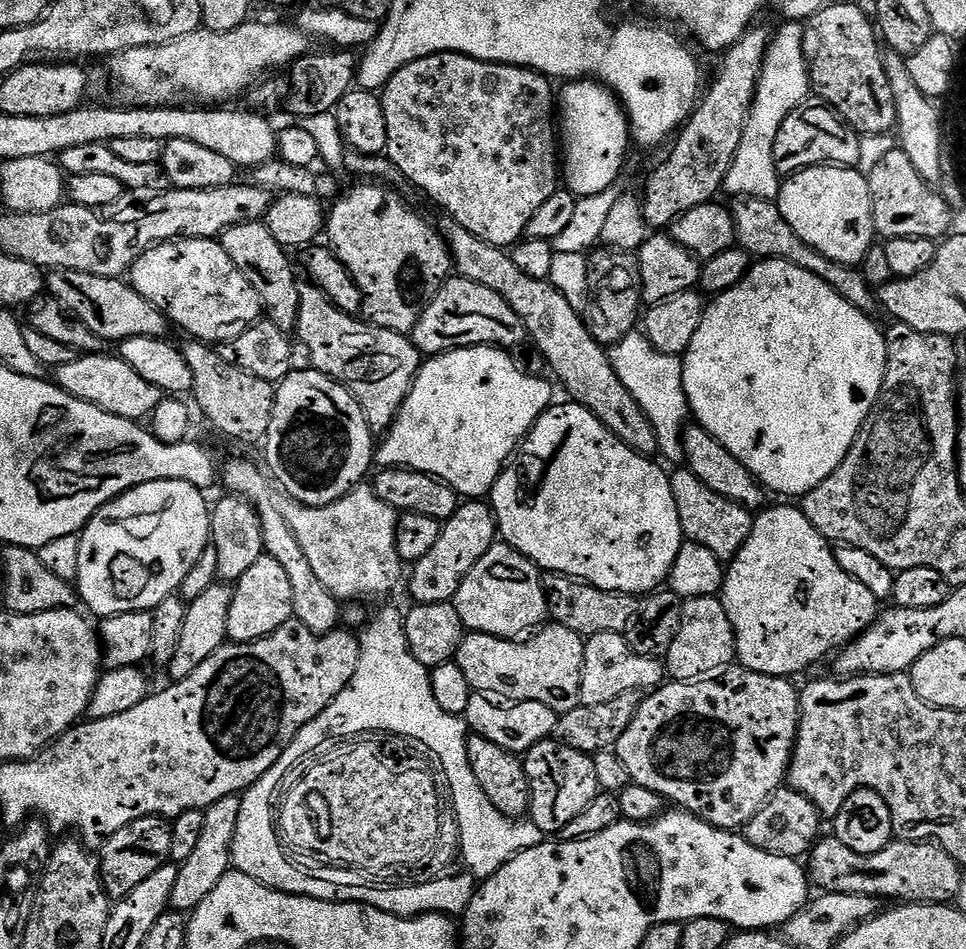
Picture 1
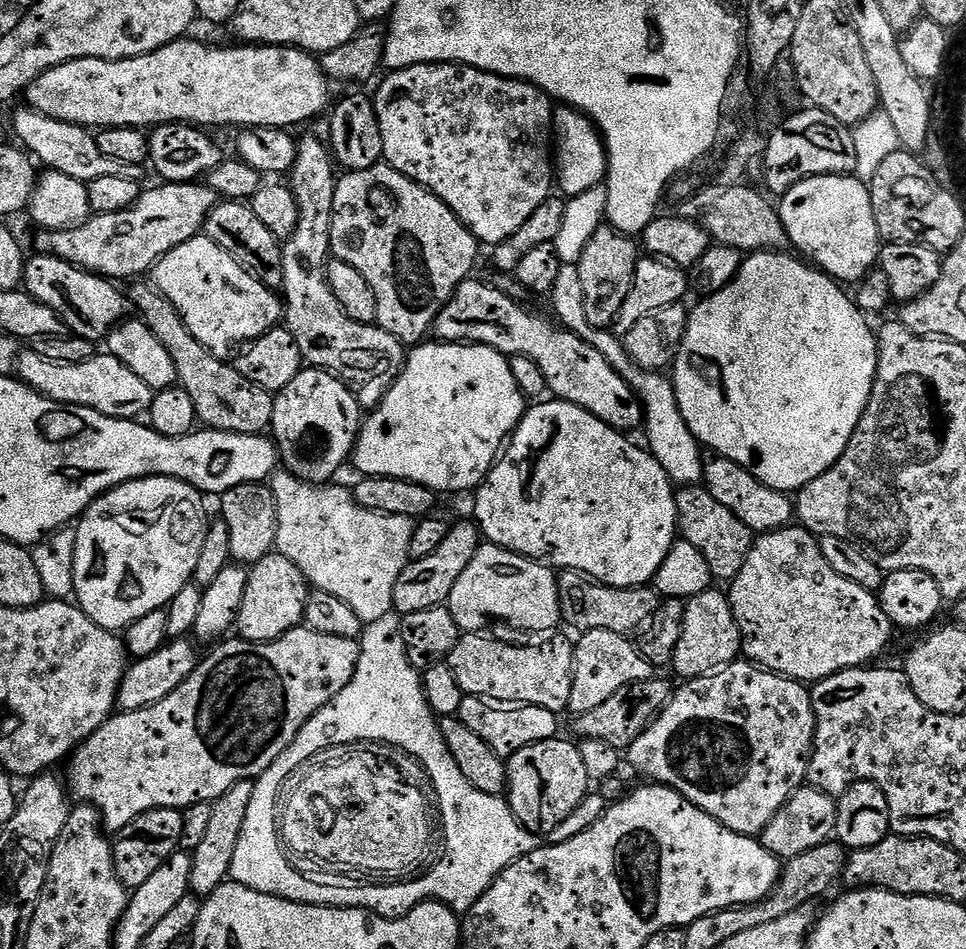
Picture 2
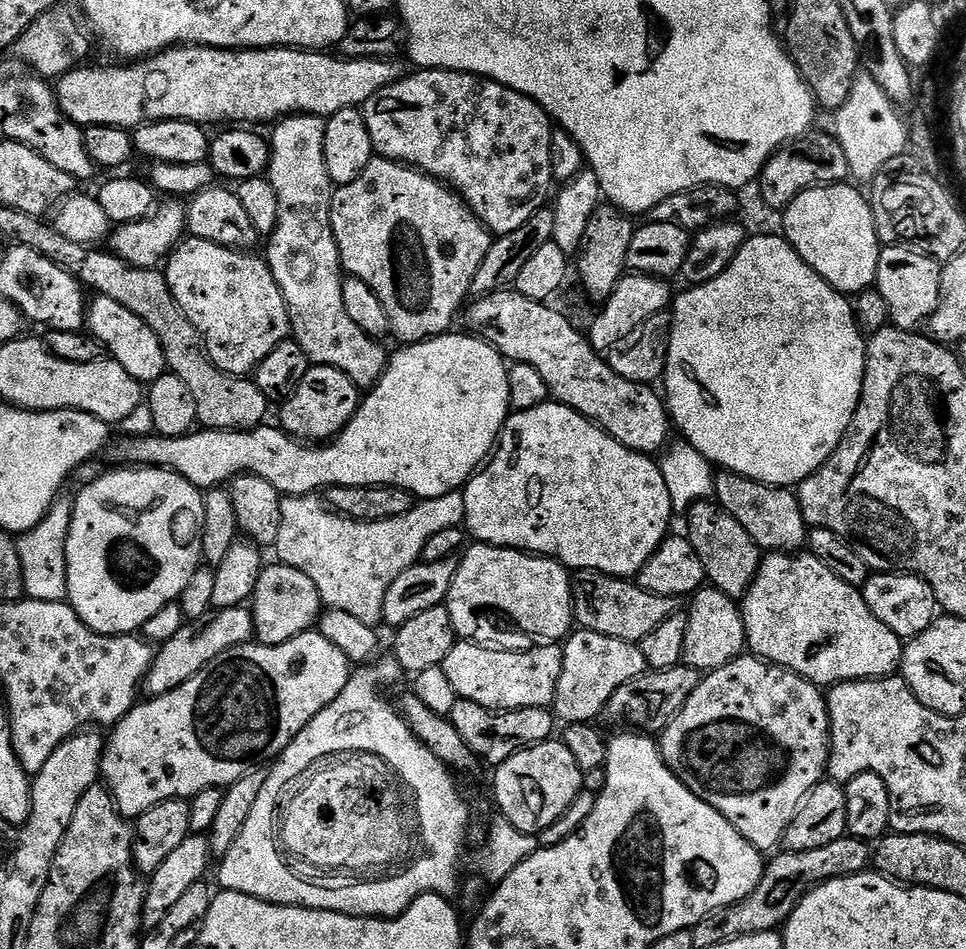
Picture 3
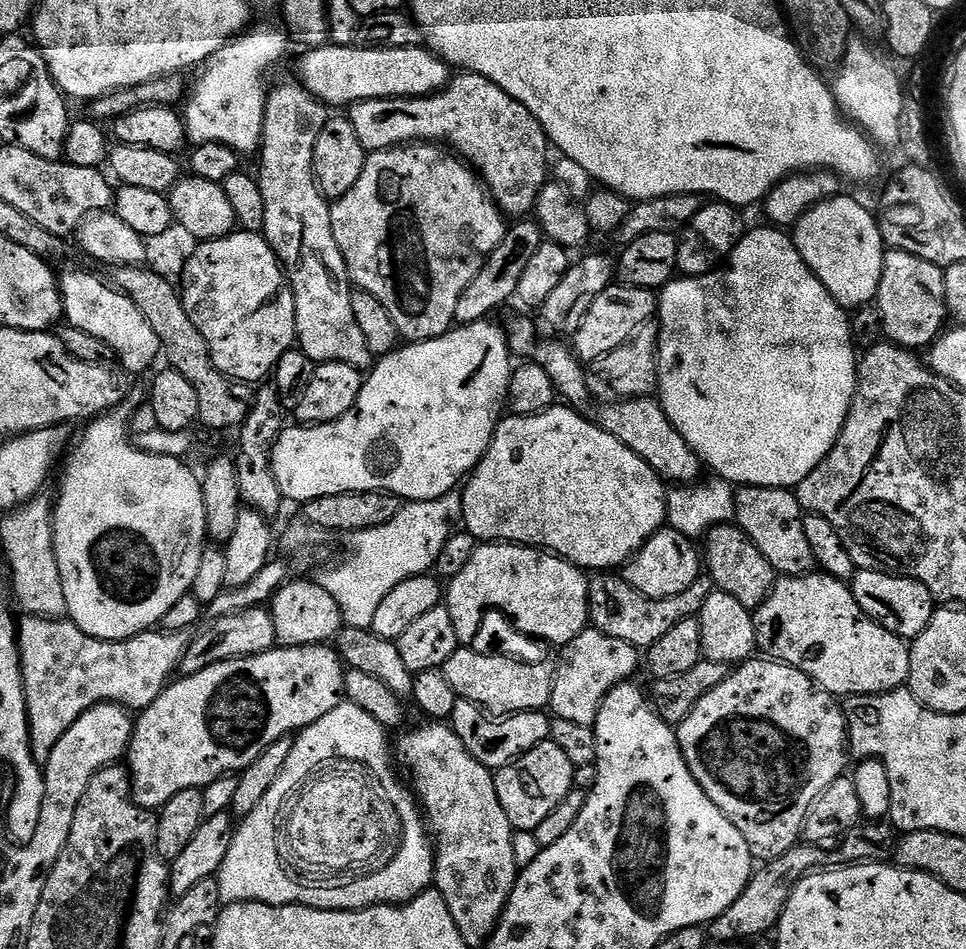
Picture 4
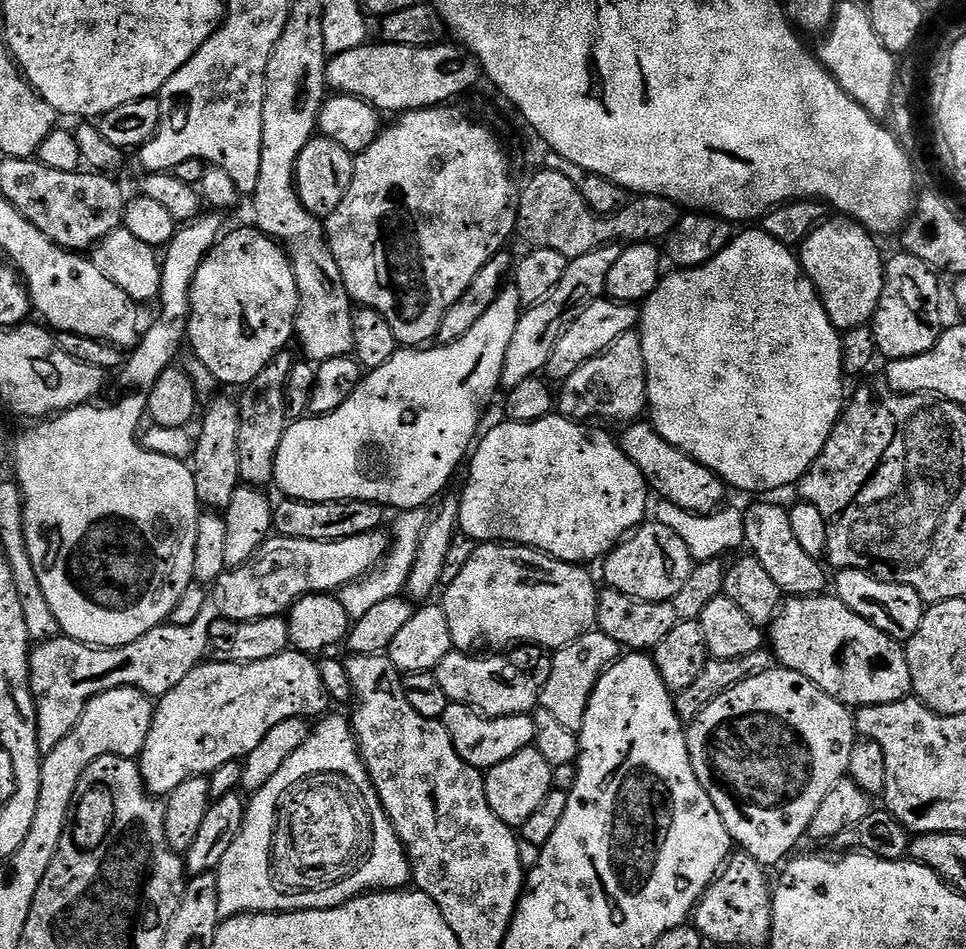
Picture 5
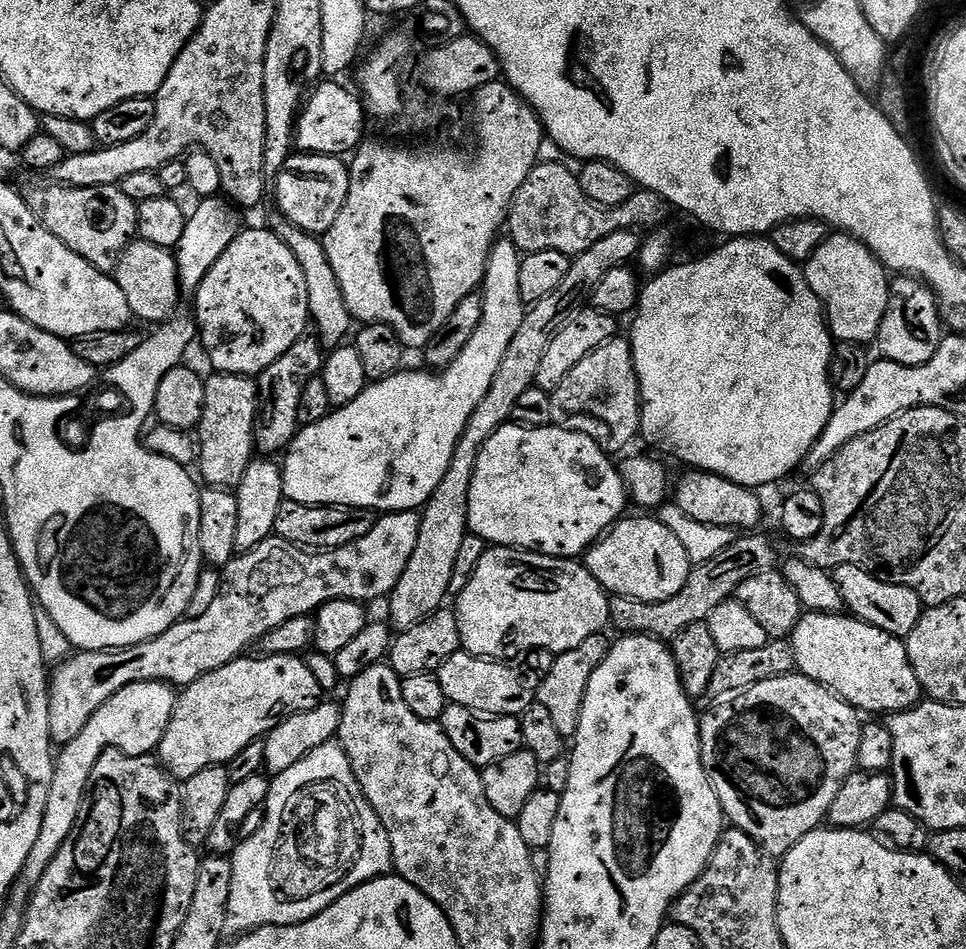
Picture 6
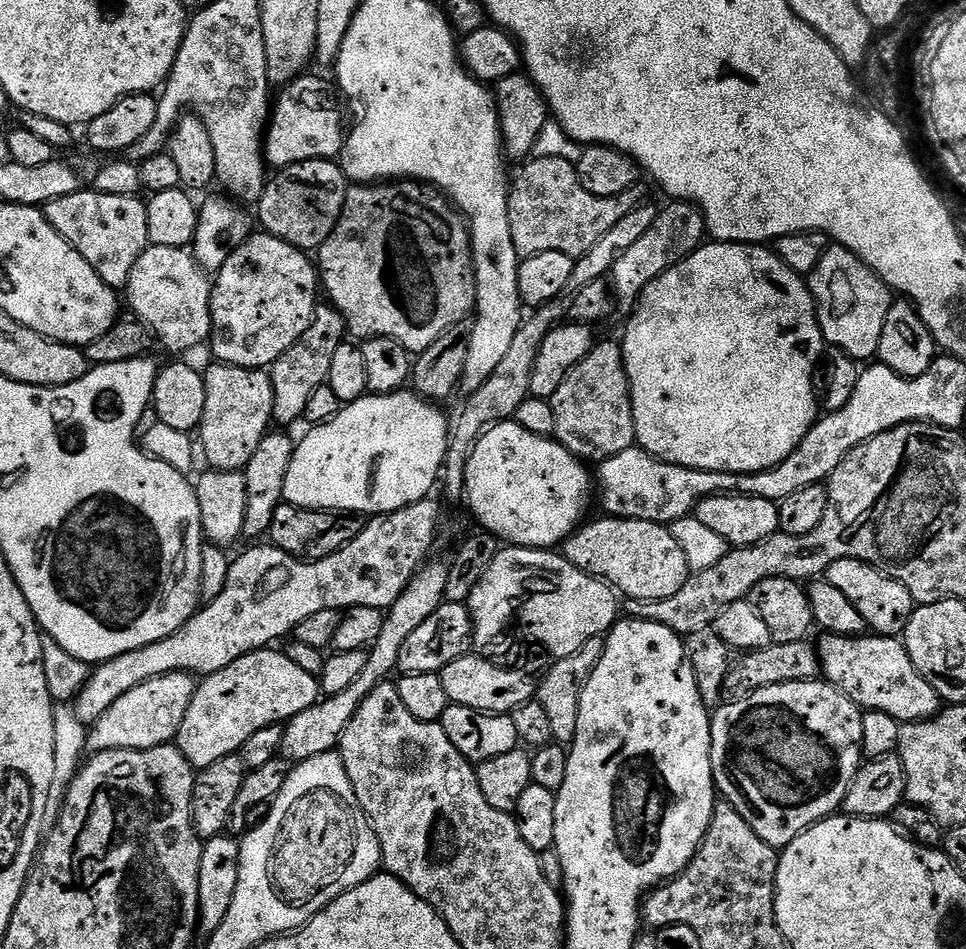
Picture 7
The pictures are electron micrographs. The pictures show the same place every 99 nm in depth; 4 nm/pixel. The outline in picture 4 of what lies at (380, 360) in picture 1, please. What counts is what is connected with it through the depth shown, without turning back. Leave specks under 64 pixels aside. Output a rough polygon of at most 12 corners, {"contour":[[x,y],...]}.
{"contour":[[269,91],[262,235],[299,351],[368,370],[354,285],[312,169],[329,109]]}

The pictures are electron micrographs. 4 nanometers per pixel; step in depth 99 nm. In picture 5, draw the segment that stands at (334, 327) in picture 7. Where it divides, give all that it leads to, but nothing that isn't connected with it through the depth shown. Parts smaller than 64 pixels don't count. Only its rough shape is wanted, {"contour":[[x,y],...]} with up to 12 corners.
{"contour":[[291,351],[239,397],[238,466],[245,485],[276,479],[286,434]]}

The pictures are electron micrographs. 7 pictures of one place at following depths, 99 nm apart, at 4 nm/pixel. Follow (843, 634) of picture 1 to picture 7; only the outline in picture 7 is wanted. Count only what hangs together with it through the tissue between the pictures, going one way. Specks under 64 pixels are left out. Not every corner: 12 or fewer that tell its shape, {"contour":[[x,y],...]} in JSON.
{"contour":[[895,636],[818,640],[822,676],[895,720],[941,711]]}

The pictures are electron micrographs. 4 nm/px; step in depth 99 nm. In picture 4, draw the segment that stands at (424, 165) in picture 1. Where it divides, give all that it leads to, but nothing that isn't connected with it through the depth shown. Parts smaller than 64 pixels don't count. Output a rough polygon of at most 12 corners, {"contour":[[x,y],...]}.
{"contour":[[473,72],[346,115],[365,153],[447,146],[508,218],[550,180],[538,118]]}

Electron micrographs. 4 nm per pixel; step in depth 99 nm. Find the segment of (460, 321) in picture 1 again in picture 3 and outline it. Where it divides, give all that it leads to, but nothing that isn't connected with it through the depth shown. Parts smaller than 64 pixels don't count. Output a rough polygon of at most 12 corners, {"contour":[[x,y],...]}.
{"contour":[[515,290],[473,299],[469,333],[534,366],[555,403],[630,450],[663,452],[653,385],[608,367],[558,309]]}

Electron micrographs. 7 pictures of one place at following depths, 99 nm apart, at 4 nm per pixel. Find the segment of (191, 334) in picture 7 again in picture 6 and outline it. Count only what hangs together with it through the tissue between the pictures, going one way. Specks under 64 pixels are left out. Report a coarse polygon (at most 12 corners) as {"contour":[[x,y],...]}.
{"contour":[[139,238],[114,279],[137,321],[163,322],[182,289],[176,257]]}

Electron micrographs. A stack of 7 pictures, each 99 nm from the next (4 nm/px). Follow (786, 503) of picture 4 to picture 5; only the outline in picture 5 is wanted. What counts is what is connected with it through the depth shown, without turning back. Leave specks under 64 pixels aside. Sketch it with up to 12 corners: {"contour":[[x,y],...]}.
{"contour":[[752,504],[744,543],[789,597],[829,587],[788,508]]}

